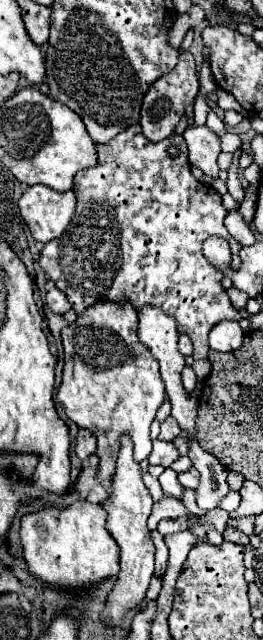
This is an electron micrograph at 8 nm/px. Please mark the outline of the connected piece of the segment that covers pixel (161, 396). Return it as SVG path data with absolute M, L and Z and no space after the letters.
M128 301L94 303L80 313L74 323L62 329L62 345L64 375L56 399L70 421L94 433L98 441L96 455L100 457L98 483L108 491L116 467L120 435L128 433L132 437L134 459L138 463L148 459L152 451L150 423L166 399L164 381L156 359L138 339L138 313Z

